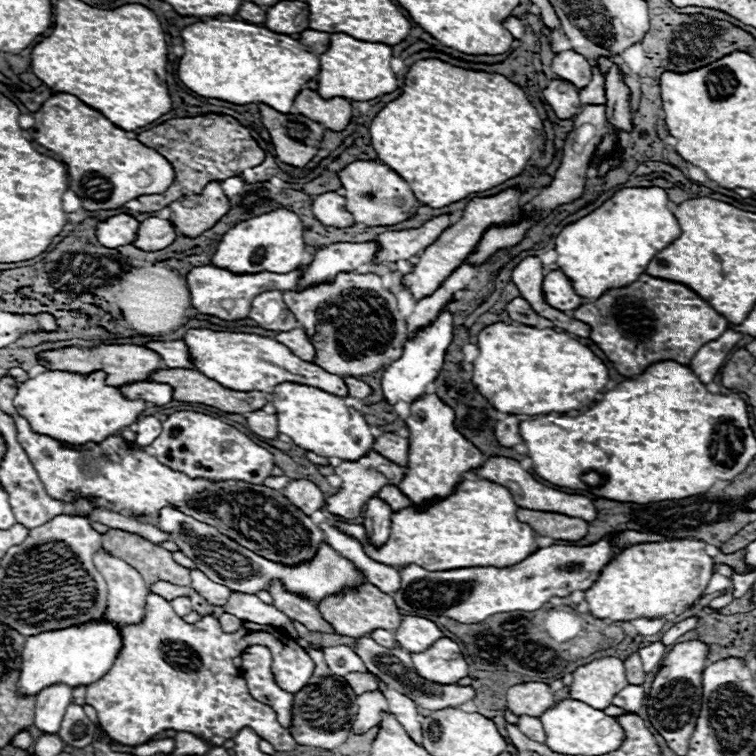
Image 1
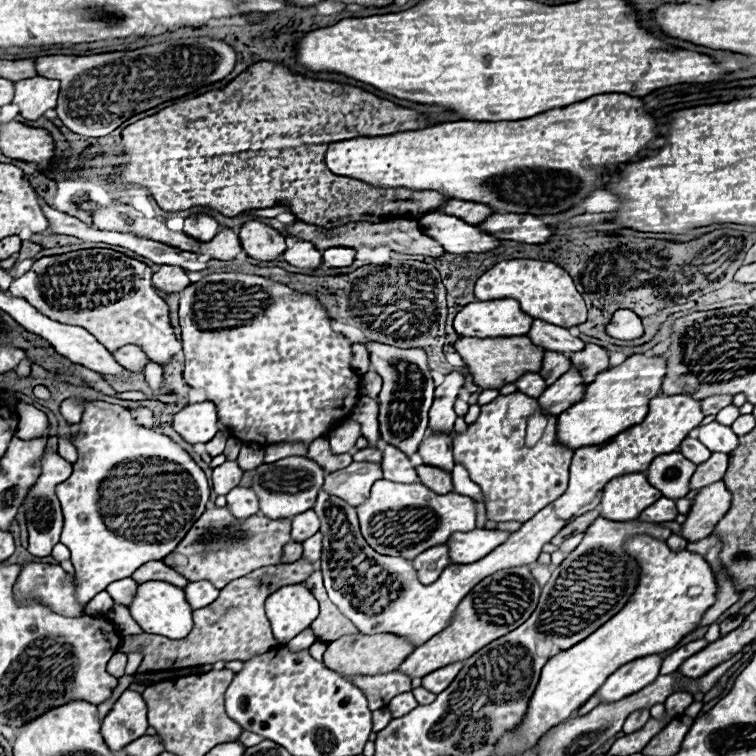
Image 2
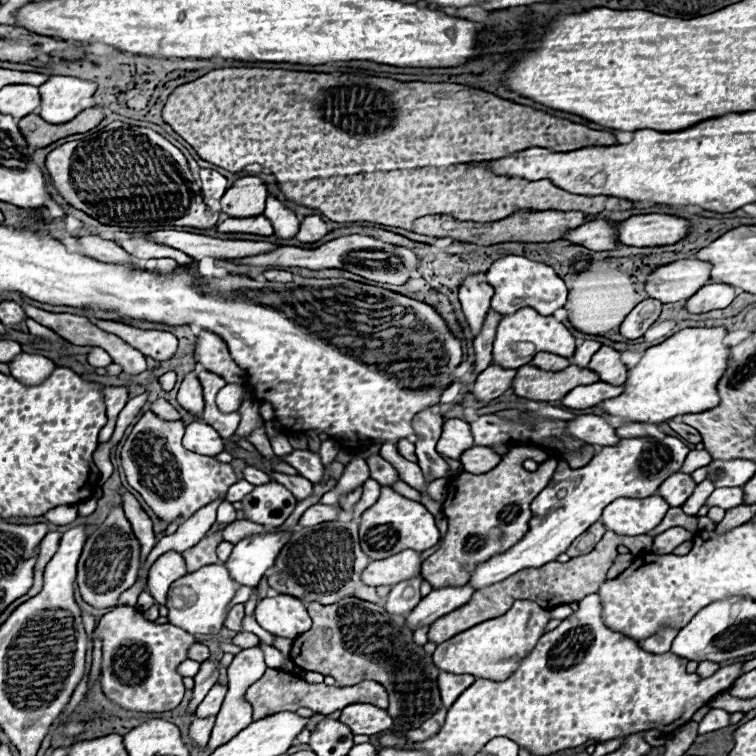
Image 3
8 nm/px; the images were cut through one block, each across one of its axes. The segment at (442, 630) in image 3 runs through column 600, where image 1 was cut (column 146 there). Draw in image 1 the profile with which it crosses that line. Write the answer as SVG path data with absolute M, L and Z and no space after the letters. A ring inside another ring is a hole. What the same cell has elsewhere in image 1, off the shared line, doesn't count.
M108 530L106 534L102 534L102 548L106 548L106 552L110 552L112 556L118 556L130 566L138 568L148 586L156 580L166 580L178 586L190 584L188 568L176 564L172 560L172 552L140 538L138 534Z

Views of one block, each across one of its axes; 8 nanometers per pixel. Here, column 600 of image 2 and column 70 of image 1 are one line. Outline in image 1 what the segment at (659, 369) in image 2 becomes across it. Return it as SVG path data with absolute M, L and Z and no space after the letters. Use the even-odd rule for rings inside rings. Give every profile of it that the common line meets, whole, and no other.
M46 370L18 386L14 406L36 432L54 436L54 440L62 440L68 444L102 442L108 436L118 434L120 430L134 424L146 410L144 400L128 400L122 396L120 388L108 386L106 372L102 370L96 370L88 376Z

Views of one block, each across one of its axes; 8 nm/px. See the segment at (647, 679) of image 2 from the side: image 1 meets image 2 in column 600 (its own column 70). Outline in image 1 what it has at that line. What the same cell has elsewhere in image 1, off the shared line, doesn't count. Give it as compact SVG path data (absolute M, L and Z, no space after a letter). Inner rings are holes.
M52 684L48 688L42 688L40 694L36 696L36 718L34 726L48 734L48 732L58 732L62 716L72 702L72 686L68 684Z

